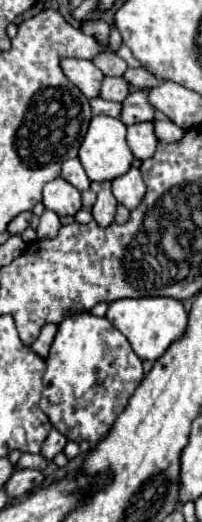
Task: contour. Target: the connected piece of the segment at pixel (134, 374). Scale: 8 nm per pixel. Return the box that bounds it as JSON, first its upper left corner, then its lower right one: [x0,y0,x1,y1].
[39,313,143,445]

